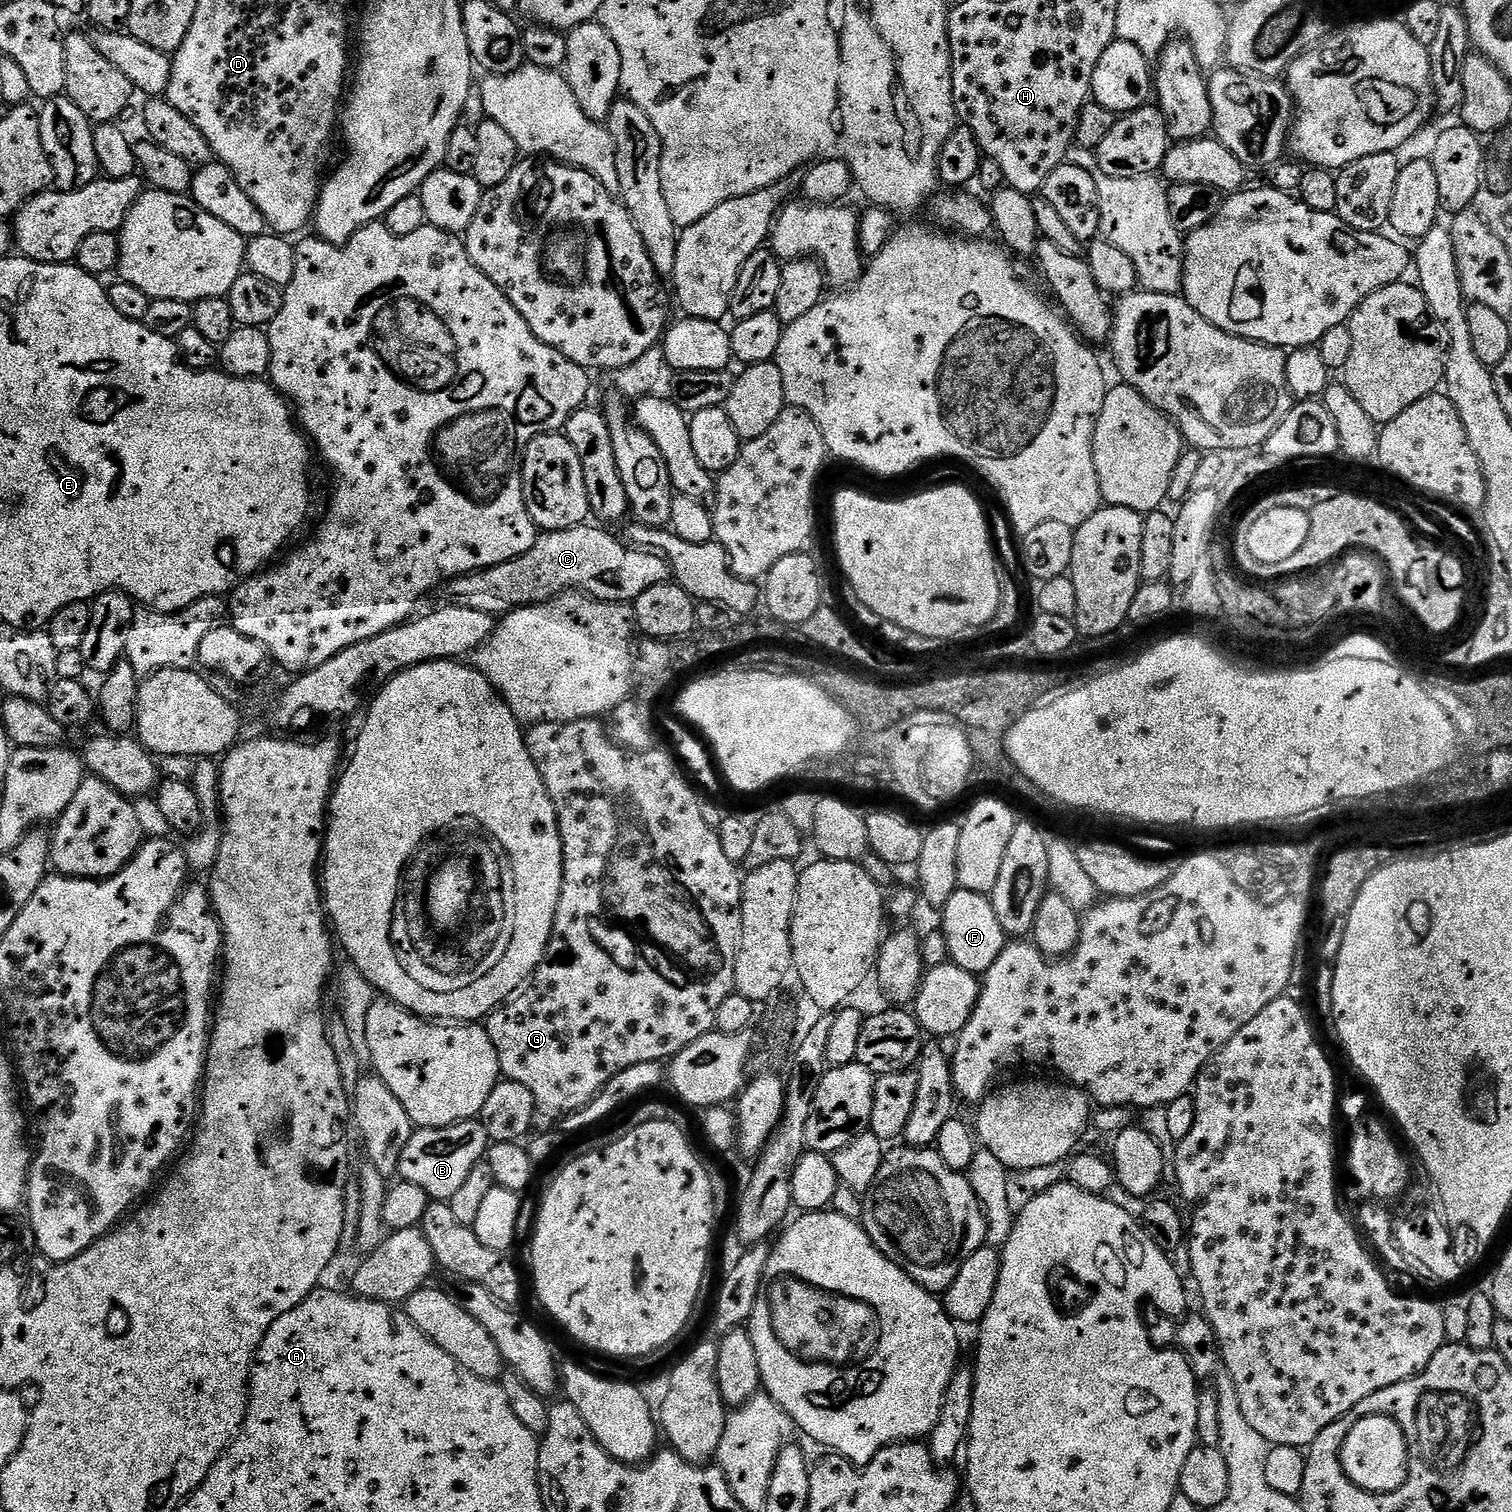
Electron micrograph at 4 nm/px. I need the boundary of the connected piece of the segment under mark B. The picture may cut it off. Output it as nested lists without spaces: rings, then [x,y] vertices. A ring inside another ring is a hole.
[[[479,1119],[464,1120],[445,1128],[421,1128],[413,1131],[410,1142],[402,1150],[399,1179],[422,1186],[433,1201],[447,1202],[466,1182],[476,1163],[485,1159],[489,1147],[488,1135]]]

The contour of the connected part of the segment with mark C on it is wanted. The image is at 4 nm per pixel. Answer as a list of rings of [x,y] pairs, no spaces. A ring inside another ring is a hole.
[[[583,523],[577,528],[557,532],[541,531],[526,554],[448,581],[442,588],[443,599],[450,604],[470,606],[470,610],[507,614],[529,604],[544,604],[554,596],[575,589],[607,604],[627,605],[646,594],[650,586],[662,586],[673,579],[672,568],[665,556],[634,548],[619,535],[611,536],[604,529],[607,527],[588,527]]]

